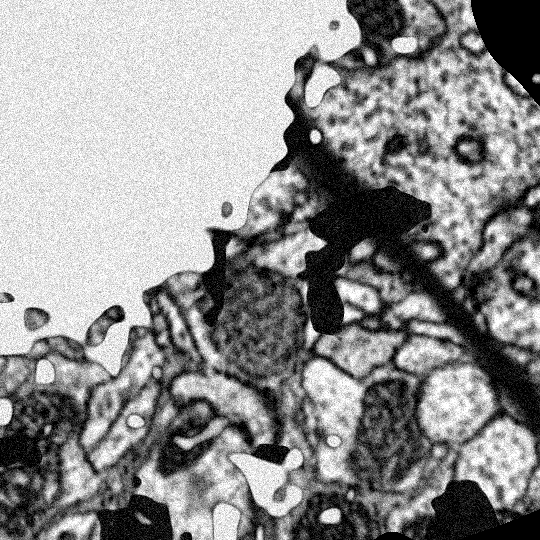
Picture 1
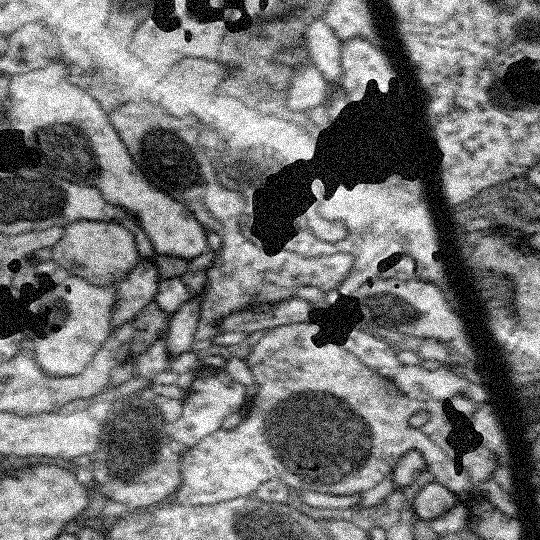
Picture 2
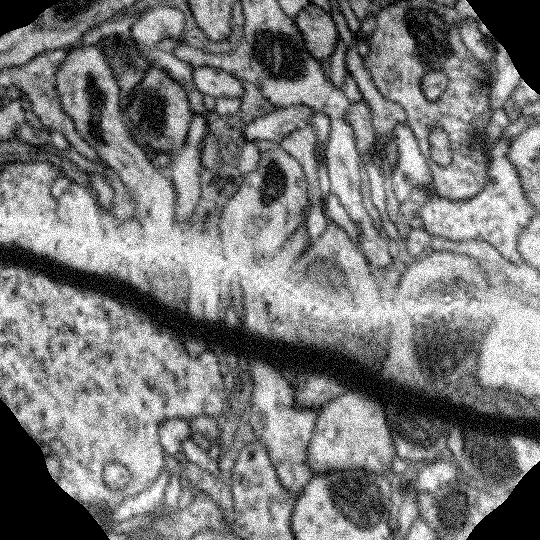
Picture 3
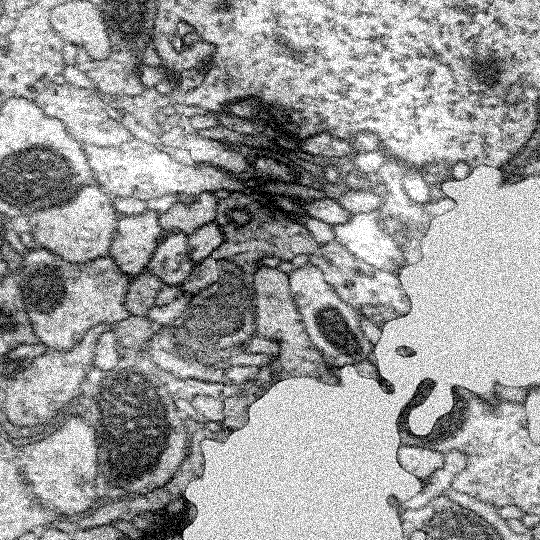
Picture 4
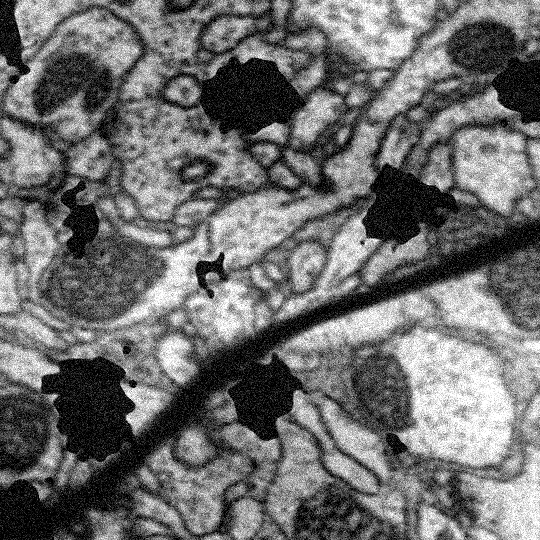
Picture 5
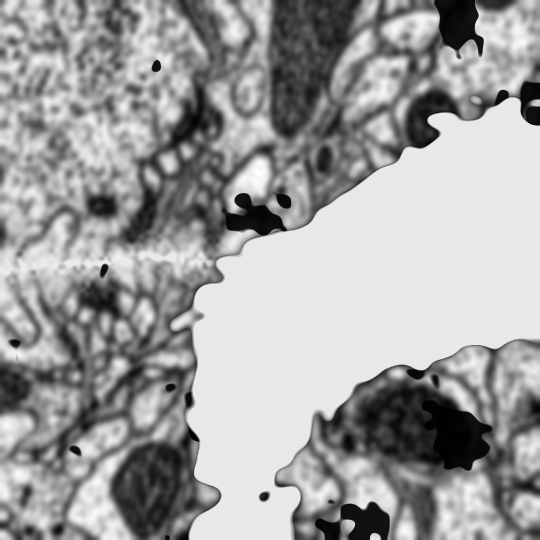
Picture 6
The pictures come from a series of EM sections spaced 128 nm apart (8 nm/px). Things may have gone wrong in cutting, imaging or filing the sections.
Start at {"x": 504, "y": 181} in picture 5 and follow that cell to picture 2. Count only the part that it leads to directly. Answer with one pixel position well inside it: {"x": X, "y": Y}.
{"x": 104, "y": 254}

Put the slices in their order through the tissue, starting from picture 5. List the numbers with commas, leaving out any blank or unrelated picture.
5, 1, 3, 4, 6, 2

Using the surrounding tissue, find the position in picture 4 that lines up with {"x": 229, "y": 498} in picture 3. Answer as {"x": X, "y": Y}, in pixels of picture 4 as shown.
{"x": 115, "y": 97}

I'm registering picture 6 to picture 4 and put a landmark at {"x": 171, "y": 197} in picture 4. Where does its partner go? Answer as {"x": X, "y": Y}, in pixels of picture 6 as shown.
{"x": 182, "y": 362}

